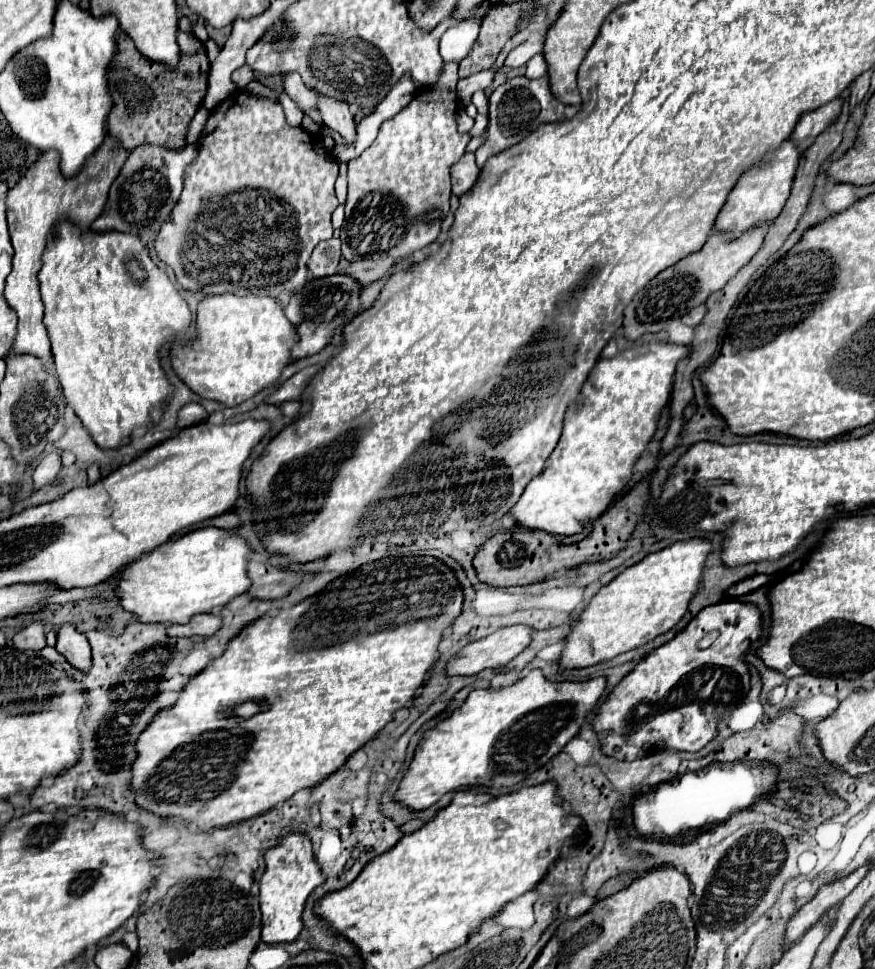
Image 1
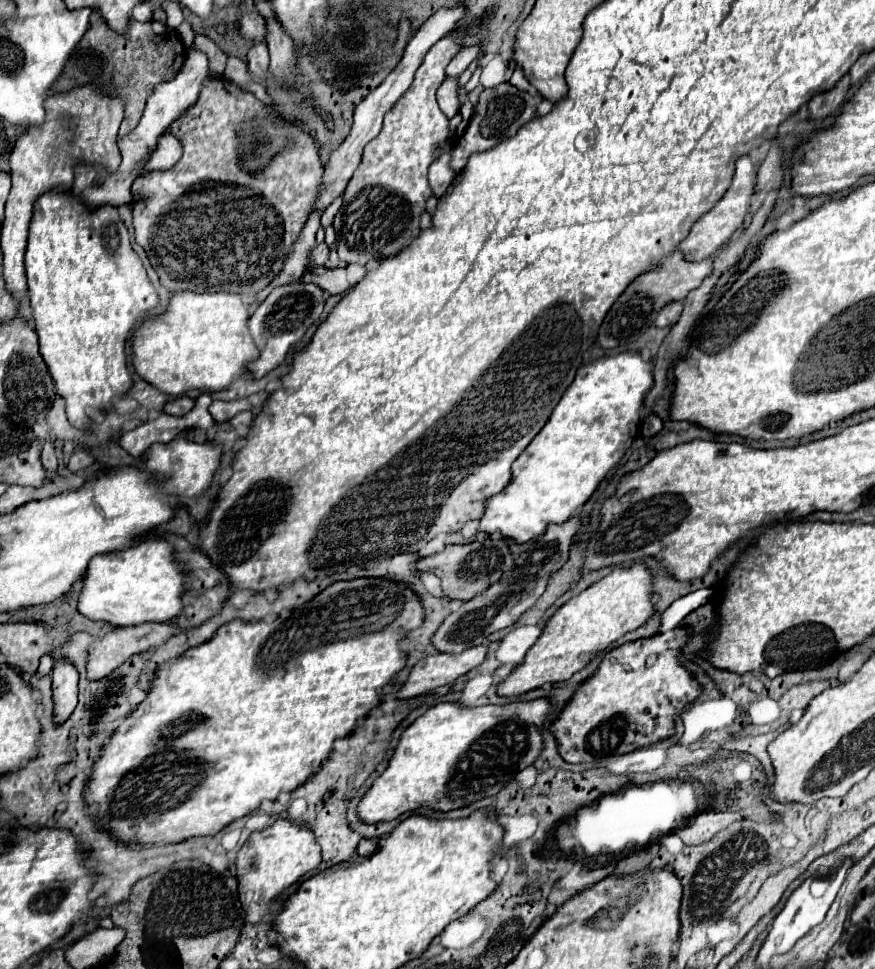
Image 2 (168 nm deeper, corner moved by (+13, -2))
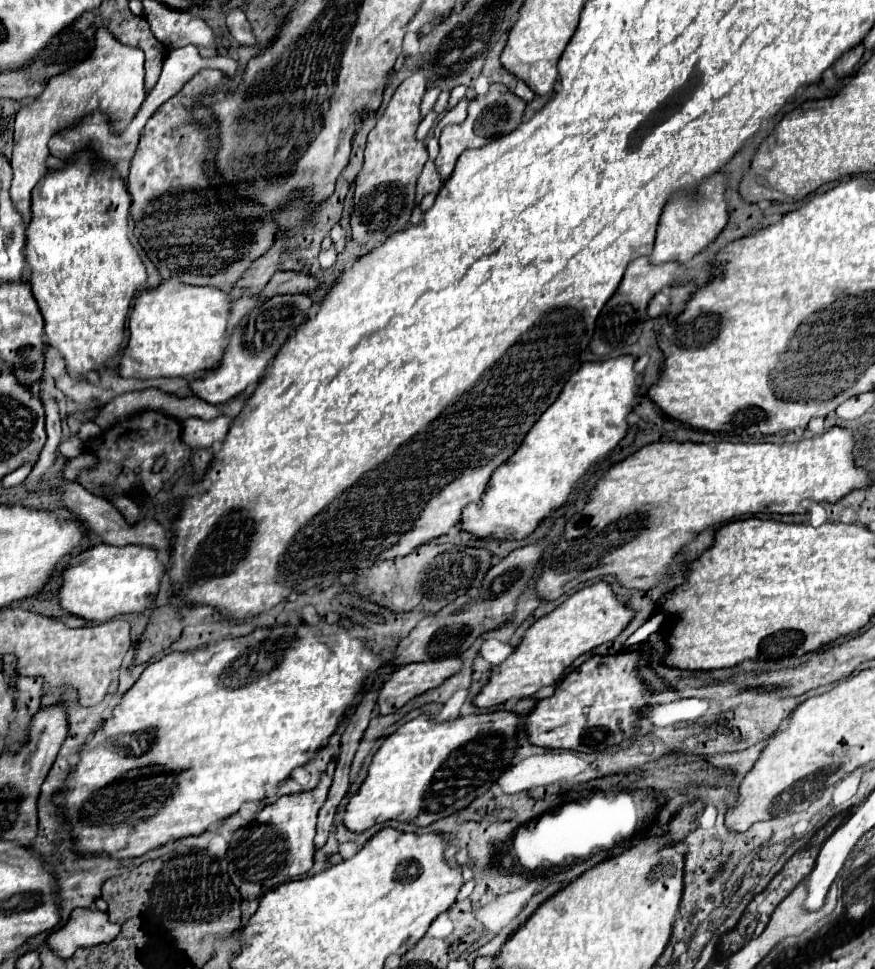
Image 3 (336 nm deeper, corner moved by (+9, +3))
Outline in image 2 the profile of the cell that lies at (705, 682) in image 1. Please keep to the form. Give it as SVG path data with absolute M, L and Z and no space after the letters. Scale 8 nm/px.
M674 628L670 632L654 634L650 638L622 644L610 650L602 658L598 670L584 680L584 684L574 692L570 702L562 708L550 726L550 732L556 736L560 756L572 764L594 766L610 756L622 756L668 738L674 732L674 718L700 696L698 682L678 662L680 648L684 646L686 638L688 632L684 628Z

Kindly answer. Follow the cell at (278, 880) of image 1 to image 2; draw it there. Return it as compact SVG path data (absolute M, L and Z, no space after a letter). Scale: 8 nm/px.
M278 818L272 826L250 834L236 856L236 880L238 880L238 896L242 908L246 912L246 920L250 924L260 922L270 904L290 886L294 886L302 876L316 870L322 862L320 846L314 838L310 826L294 826L286 818Z

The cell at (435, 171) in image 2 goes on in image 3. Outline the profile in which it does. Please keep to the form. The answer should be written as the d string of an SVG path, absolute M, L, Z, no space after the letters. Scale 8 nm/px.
M428 161L418 177L418 201L426 195L426 193L438 193L442 187L442 177L434 165L434 161Z

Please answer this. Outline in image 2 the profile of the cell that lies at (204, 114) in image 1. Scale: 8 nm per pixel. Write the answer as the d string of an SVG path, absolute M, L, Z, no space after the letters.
M164 134L158 142L158 148L152 152L152 158L148 160L148 166L142 166L142 172L152 172L152 170L166 170L172 168L182 156L182 146L172 134Z

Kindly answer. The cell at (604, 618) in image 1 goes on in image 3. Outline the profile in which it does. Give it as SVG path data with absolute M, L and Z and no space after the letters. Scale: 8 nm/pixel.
M598 581L576 591L552 613L540 617L526 631L516 651L504 663L492 667L490 681L478 693L474 705L492 707L508 699L530 697L546 685L556 685L560 677L564 677L566 669L574 663L574 659L578 659L582 653L596 649L602 643L616 639L626 629L634 615L636 611L626 607L626 603L620 601L618 595L614 595L612 585L606 581Z

